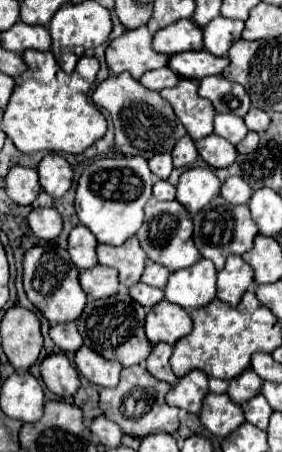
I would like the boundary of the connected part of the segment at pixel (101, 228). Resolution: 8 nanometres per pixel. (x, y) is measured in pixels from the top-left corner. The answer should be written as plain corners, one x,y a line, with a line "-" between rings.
105,157
93,161
91,165
85,167
77,183
77,195
75,195
77,217
85,227
91,229
91,233
97,237
99,243
123,245
129,237
133,237
139,231
143,223
143,207
151,199
151,187
153,187
153,173
149,171
147,161
143,157

